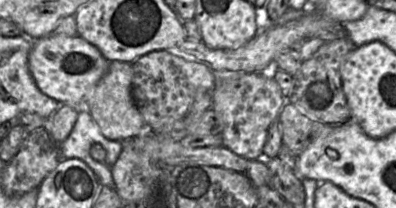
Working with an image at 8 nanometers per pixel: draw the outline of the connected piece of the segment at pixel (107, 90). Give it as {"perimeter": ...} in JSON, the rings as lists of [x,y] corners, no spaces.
{"perimeter":[[[112,61],[104,77],[88,98],[89,114],[103,135],[111,140],[129,140],[147,128],[131,94],[132,66],[122,61]]]}

